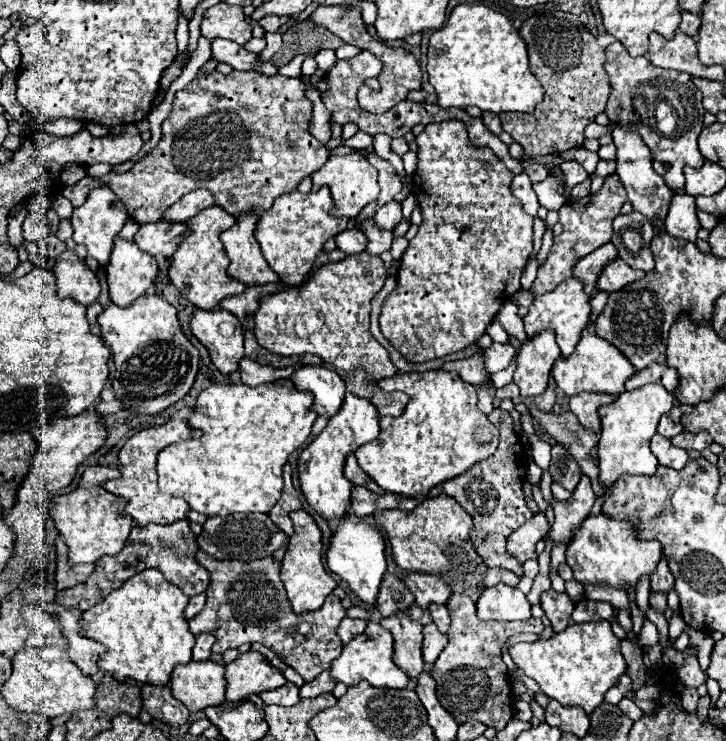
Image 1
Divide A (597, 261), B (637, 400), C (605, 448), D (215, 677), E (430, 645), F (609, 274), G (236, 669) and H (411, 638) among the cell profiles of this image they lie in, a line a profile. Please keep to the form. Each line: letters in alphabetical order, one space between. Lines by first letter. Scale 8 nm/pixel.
A
B C
D
E
F
G
H

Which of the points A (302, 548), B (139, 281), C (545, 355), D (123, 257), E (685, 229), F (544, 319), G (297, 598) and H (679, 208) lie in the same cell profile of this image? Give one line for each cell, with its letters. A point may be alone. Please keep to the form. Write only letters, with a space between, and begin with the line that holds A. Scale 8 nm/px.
A G
B D
C
E H
F

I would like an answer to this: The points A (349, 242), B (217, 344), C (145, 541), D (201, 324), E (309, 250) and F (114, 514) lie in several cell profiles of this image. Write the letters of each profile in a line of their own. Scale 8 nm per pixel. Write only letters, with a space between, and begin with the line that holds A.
A
B D
C
E
F

